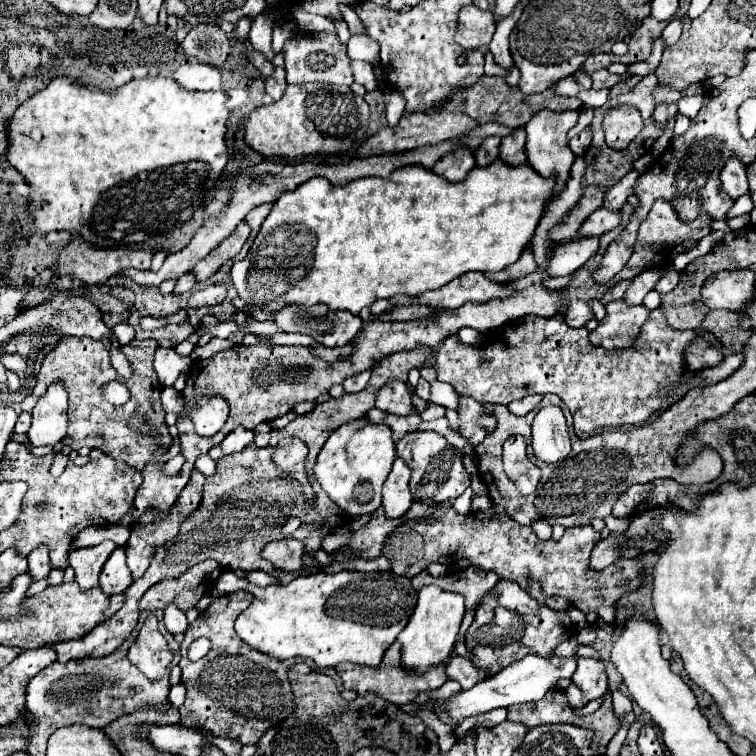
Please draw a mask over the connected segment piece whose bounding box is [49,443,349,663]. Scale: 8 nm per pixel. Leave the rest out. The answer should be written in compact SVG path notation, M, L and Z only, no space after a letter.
M255 443L247 445L241 453L233 453L227 457L221 457L217 461L217 473L213 477L207 477L203 501L201 505L181 523L181 529L173 541L167 541L163 547L159 547L153 555L153 561L145 575L137 581L133 581L125 591L125 605L101 627L95 627L89 635L65 643L53 643L49 645L57 653L59 663L67 663L71 659L83 659L83 657L105 657L113 653L135 629L137 625L137 603L143 597L143 593L153 587L155 583L163 579L173 579L181 575L191 565L197 565L205 559L215 559L219 565L227 569L239 569L239 571L255 571L261 569L269 573L271 577L277 577L279 571L273 569L271 563L263 561L259 551L265 543L273 539L283 539L283 525L289 517L301 519L301 527L297 533L293 533L293 539L299 539L303 543L309 543L309 551L319 551L321 541L335 531L343 521L349 521L349 515L343 513L335 503L307 503L303 499L301 483L297 483L291 475L281 471L273 461L273 445L259 449Z

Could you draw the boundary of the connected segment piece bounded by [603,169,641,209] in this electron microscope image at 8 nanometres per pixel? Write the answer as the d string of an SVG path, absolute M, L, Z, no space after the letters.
M635 169L629 171L629 173L625 175L625 179L621 179L621 183L613 185L613 187L607 191L603 205L609 207L609 209L621 209L621 207L627 203L627 197L635 193L635 185L637 185L639 177L641 177L639 171L635 171Z

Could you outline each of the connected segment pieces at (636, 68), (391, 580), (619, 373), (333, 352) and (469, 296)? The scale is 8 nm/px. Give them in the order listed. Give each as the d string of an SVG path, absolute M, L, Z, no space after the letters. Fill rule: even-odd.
M657 39L657 43L653 45L653 55L651 55L647 61L633 63L633 65L627 69L627 73L631 73L631 75L649 75L649 73L653 73L653 71L657 69L657 65L659 65L661 53L663 53L663 41Z
M223 571L215 581L220 594L235 592L236 586L253 593L253 603L237 617L237 635L255 651L267 653L279 661L291 657L313 659L317 667L335 667L339 663L377 665L385 647L389 647L403 631L413 607L417 591L409 579L385 573L317 573L293 579L289 585L257 587L231 571Z
M661 309L651 311L643 331L639 333L633 347L626 349L601 349L595 347L589 341L589 331L585 327L571 329L565 323L563 315L555 317L521 317L505 323L503 327L495 329L485 337L481 345L465 345L455 335L445 339L441 347L437 349L435 357L435 369L437 379L451 383L459 395L467 395L477 399L479 403L493 403L493 405L509 405L513 399L523 399L525 395L543 395L543 393L555 393L561 397L561 401L569 407L575 421L575 435L579 439L587 439L595 431L603 431L608 426L641 425L655 411L663 411L681 400L691 388L701 386L703 381L721 381L731 375L731 371L737 371L743 363L743 353L733 353L731 361L723 361L717 367L703 369L696 372L697 375L687 373L685 365L685 347L695 339L695 331L677 331L669 327L665 315ZM667 383L679 383L682 390L669 393Z
M315 347L315 349L311 349L315 355L321 355L323 359L327 359L327 361L337 361L337 359L343 359L345 355L349 355L349 351L351 349L329 349L329 347Z
M465 273L453 281L449 281L445 287L437 291L427 291L421 297L407 297L397 295L391 301L401 303L431 303L433 307L443 309L457 309L467 301L473 303L487 303L491 299L505 299L507 295L515 295L517 291L511 285L505 283L493 283L483 273Z

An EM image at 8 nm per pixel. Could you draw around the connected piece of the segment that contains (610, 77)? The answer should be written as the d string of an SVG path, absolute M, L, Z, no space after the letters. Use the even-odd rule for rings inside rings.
M607 69L595 71L591 75L591 79L593 79L593 89L611 89L611 87L623 83L623 75L615 75L615 73L607 71ZM619 77L621 77L621 81L619 81Z

